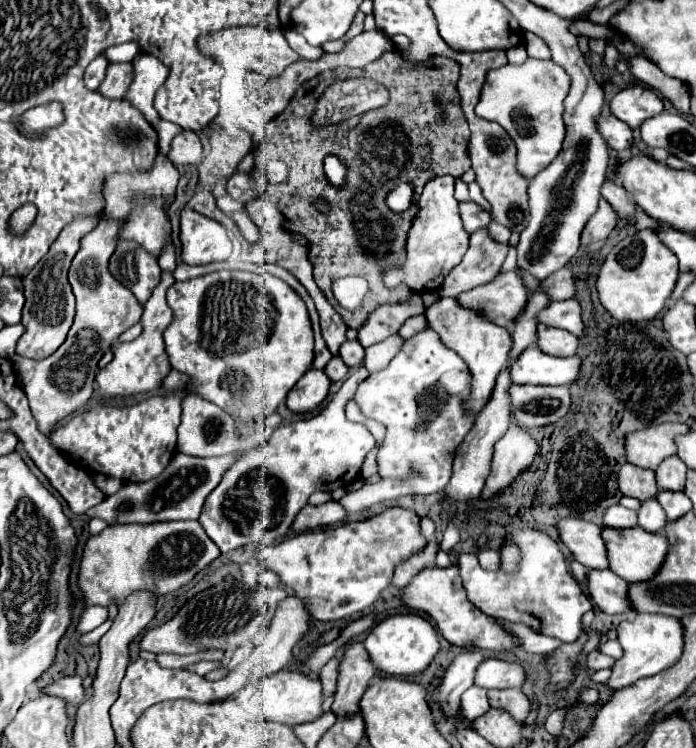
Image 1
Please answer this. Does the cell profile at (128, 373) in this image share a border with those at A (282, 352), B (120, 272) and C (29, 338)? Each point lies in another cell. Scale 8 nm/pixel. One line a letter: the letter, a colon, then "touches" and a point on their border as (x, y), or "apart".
A: touches (168, 326)
B: touches (154, 288)
C: apart

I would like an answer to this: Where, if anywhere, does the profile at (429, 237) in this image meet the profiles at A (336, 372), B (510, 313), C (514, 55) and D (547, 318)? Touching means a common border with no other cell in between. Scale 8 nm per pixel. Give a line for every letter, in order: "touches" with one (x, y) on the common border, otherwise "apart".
A: apart
B: apart
C: apart
D: apart

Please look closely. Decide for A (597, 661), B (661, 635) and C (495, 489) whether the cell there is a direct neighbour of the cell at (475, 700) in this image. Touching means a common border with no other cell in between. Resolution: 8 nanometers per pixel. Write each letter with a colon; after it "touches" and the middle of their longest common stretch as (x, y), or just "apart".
A: apart
B: apart
C: apart

